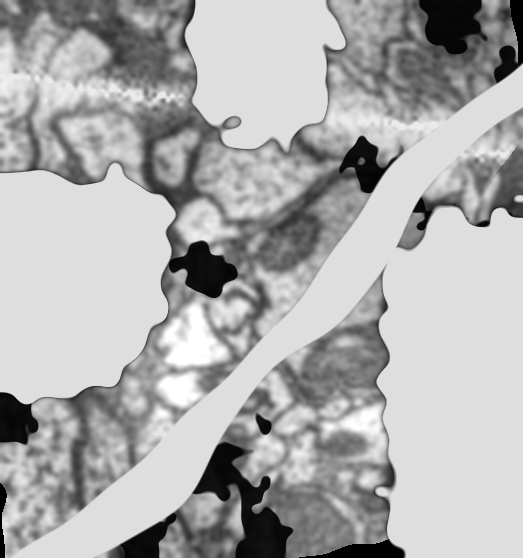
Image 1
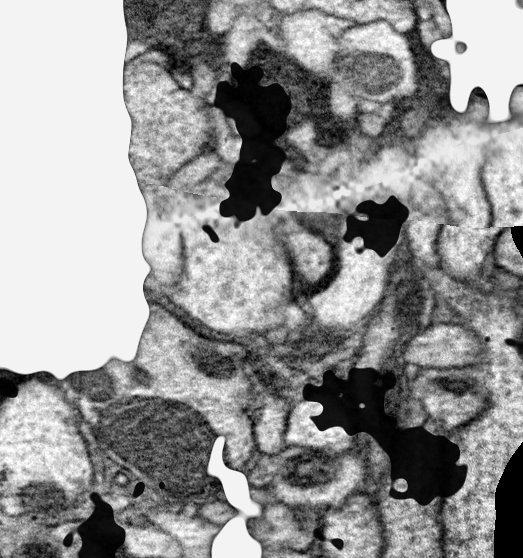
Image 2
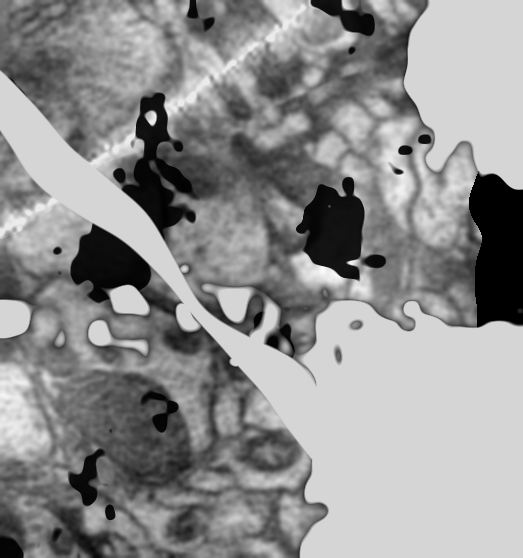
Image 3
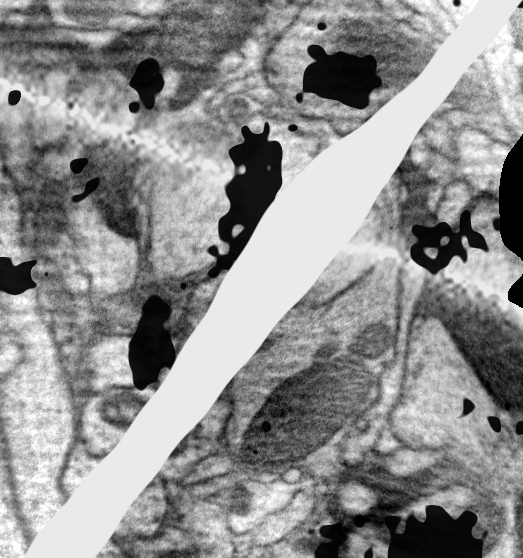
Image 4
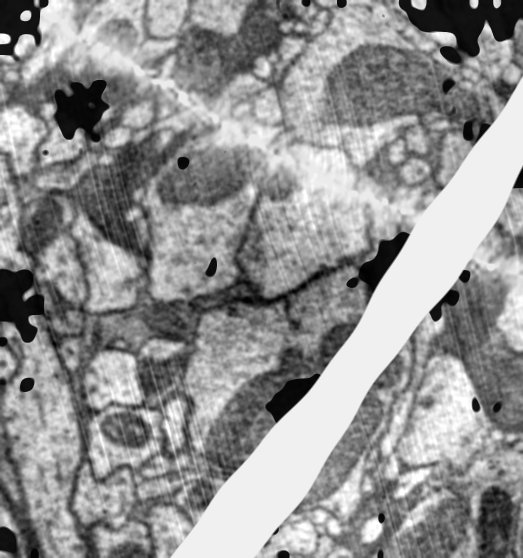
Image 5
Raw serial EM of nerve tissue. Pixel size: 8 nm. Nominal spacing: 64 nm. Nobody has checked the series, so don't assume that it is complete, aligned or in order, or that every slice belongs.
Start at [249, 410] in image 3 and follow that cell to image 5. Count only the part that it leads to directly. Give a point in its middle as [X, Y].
[112, 377]

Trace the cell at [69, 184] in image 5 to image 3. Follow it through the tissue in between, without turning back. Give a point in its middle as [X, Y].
[356, 171]

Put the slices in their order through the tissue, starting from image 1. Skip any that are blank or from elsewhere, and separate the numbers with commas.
1, 2, 3, 4, 5

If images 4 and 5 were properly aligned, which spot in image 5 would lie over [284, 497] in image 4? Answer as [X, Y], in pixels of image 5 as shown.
[311, 538]

